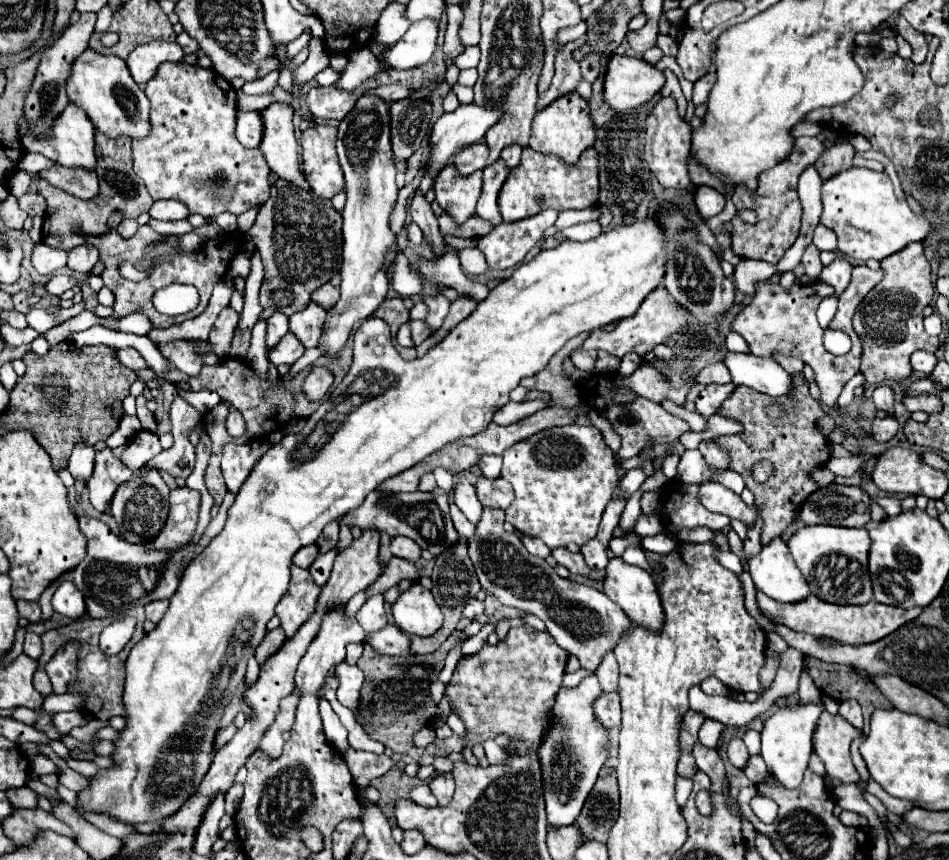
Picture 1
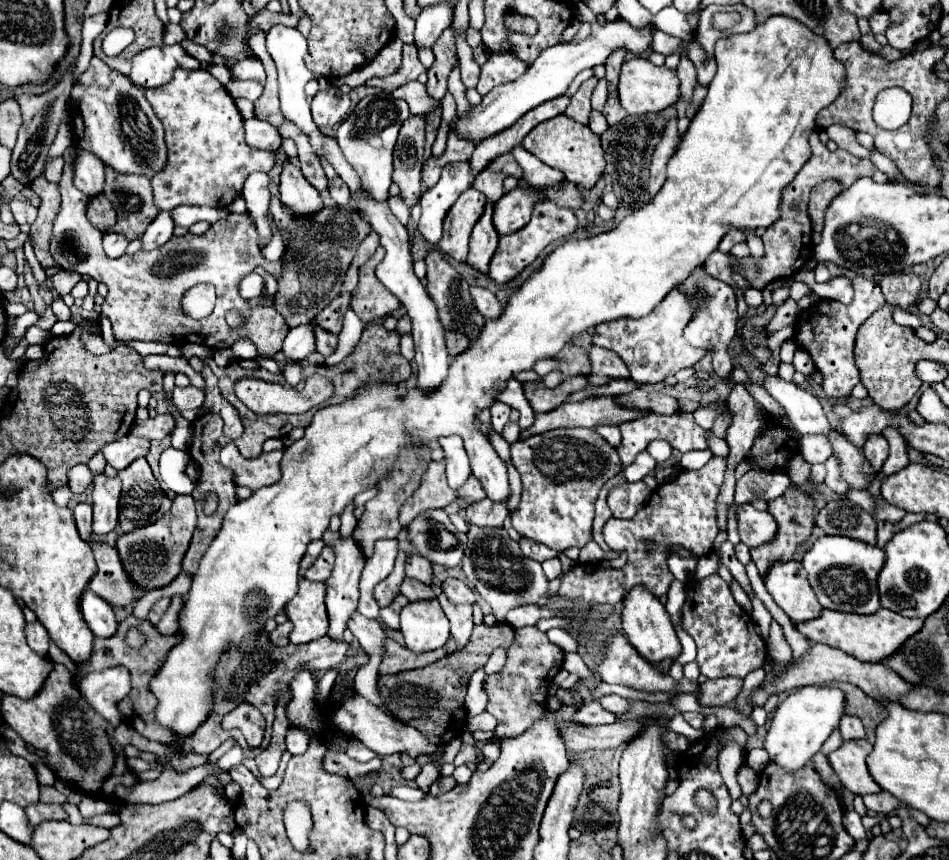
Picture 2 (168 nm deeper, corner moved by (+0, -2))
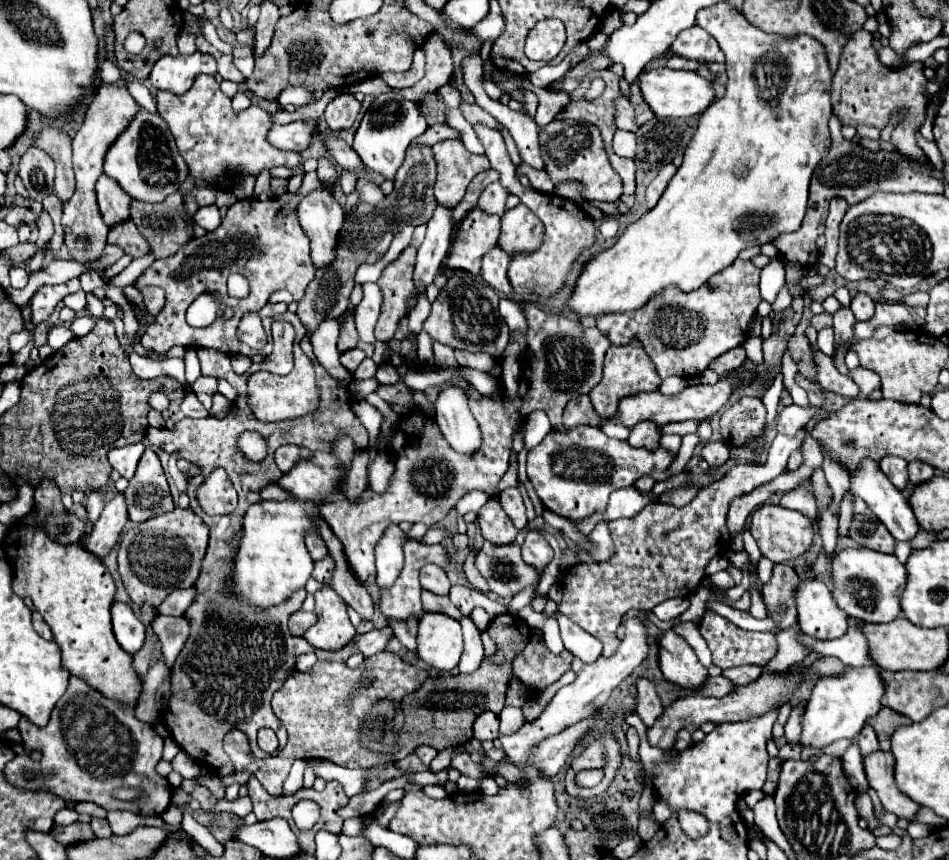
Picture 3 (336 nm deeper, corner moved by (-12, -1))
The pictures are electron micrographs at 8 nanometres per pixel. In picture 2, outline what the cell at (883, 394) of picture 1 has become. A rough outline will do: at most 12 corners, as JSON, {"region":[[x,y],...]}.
{"region":[[894,426],[884,428],[890,444],[880,474],[890,476],[910,460],[906,442]]}

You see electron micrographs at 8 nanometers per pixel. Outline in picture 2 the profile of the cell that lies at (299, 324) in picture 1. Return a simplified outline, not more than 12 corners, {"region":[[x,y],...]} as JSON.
{"region":[[312,322],[316,350],[332,354],[338,342],[336,334]]}

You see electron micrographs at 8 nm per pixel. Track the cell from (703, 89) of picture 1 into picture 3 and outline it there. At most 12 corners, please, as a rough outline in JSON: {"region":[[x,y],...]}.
{"region":[[696,25],[678,34],[672,51],[724,63],[716,39]]}

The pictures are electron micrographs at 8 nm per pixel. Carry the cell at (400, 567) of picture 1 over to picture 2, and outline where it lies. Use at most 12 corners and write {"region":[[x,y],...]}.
{"region":[[404,578],[400,592],[408,600],[434,598],[430,586]]}

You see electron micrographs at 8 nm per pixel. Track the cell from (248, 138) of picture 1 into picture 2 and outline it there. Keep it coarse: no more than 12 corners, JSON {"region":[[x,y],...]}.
{"region":[[258,118],[244,122],[250,148],[278,150],[278,130]]}

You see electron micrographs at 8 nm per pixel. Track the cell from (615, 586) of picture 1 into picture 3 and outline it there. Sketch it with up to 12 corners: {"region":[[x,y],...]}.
{"region":[[672,629],[660,637],[660,669],[684,691],[698,691],[708,669]]}

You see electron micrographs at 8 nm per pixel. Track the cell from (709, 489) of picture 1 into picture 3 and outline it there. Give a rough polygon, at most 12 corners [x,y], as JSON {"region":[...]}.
{"region":[[782,505],[752,513],[762,555],[786,563],[810,549],[812,519]]}

